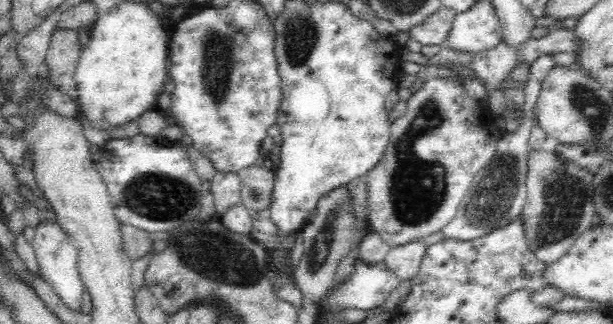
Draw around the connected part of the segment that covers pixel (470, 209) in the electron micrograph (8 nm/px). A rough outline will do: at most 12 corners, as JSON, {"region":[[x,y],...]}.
{"region":[[531,108],[473,177],[445,239],[473,240],[520,216]]}

